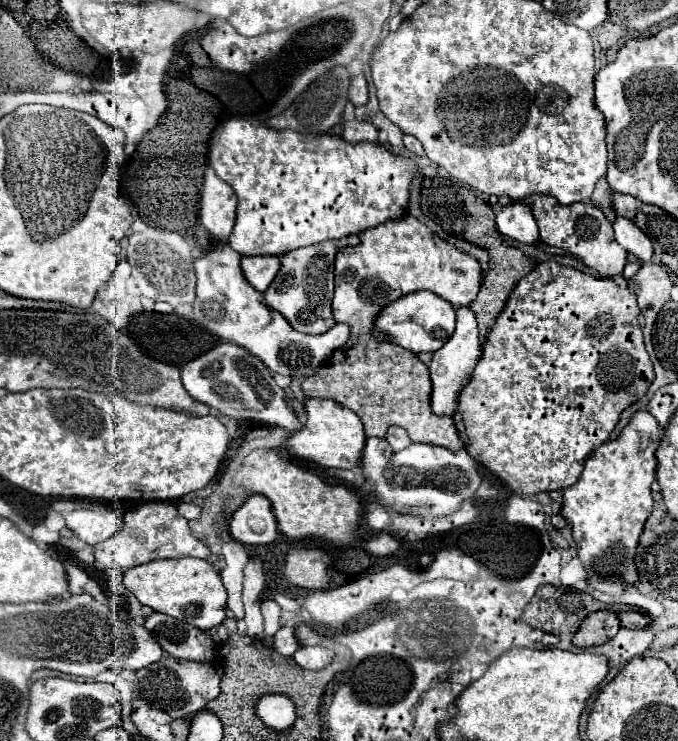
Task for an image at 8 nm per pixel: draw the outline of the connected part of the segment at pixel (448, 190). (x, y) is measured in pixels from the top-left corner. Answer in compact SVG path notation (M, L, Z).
M426 176L422 182L422 188L420 188L420 210L422 210L422 216L428 218L428 222L436 224L436 230L446 230L460 240L476 244L482 250L486 250L490 256L490 268L482 280L480 292L478 292L476 300L468 306L476 314L476 322L478 322L478 330L480 330L480 346L482 346L486 342L496 318L500 316L498 312L504 310L506 300L512 294L512 290L516 288L518 280L524 278L528 272L532 272L538 262L534 258L526 256L520 248L508 244L502 238L502 234L496 230L492 206L486 200L482 200L480 196L476 196L464 184L458 184L454 178Z

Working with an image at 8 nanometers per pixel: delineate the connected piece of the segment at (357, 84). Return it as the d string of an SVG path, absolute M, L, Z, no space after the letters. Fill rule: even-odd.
M358 74L356 78L352 78L348 98L350 98L350 102L354 106L366 104L366 100L368 100L368 82L366 82L366 76L364 74Z

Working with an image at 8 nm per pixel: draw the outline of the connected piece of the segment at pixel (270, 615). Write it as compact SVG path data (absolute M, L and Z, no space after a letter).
M262 600L260 610L264 616L264 634L276 636L276 632L280 630L280 614L282 614L280 606L274 600Z

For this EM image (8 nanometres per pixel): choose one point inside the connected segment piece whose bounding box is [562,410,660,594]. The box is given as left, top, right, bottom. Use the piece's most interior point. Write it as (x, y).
(607, 507)

